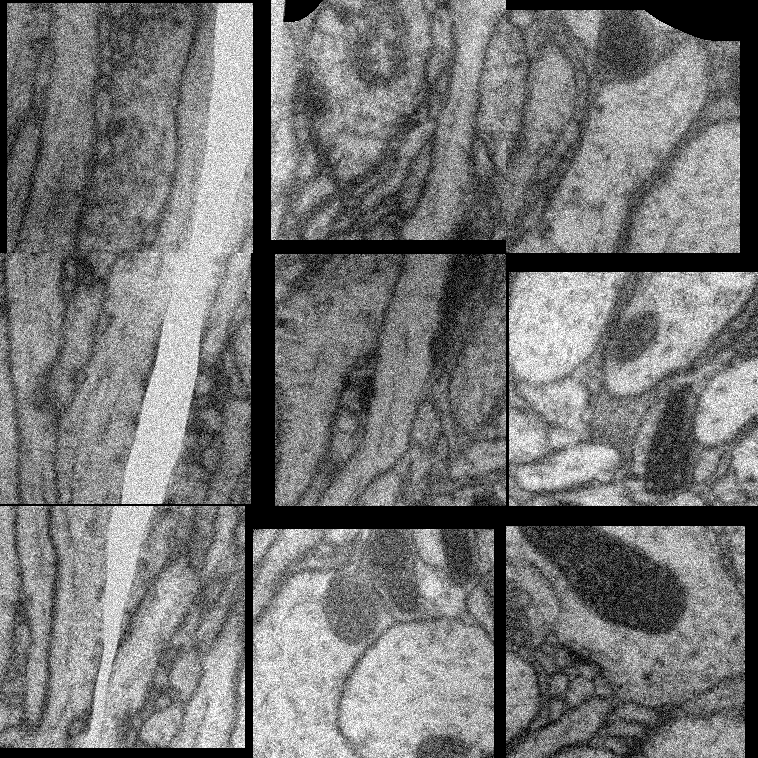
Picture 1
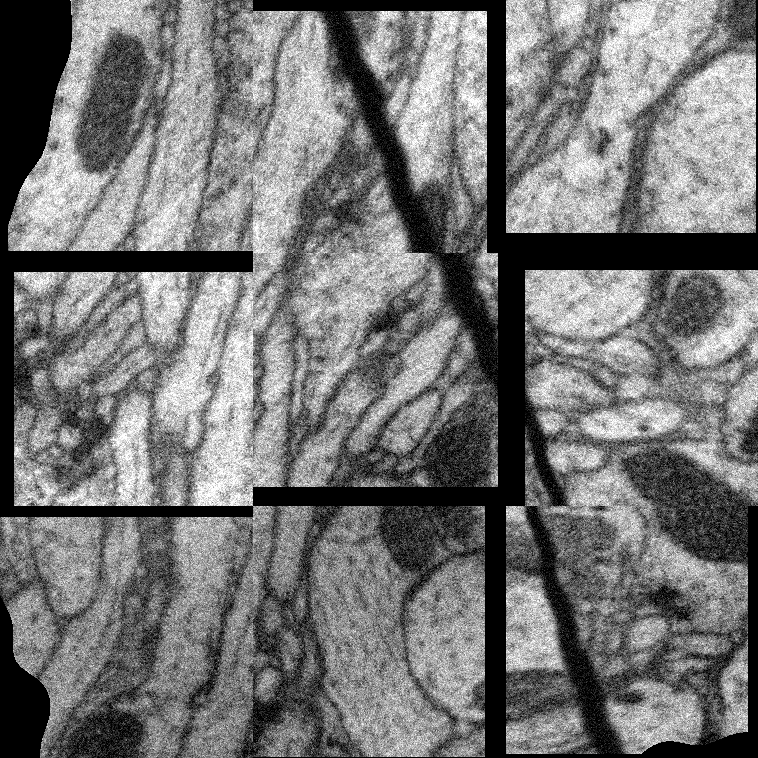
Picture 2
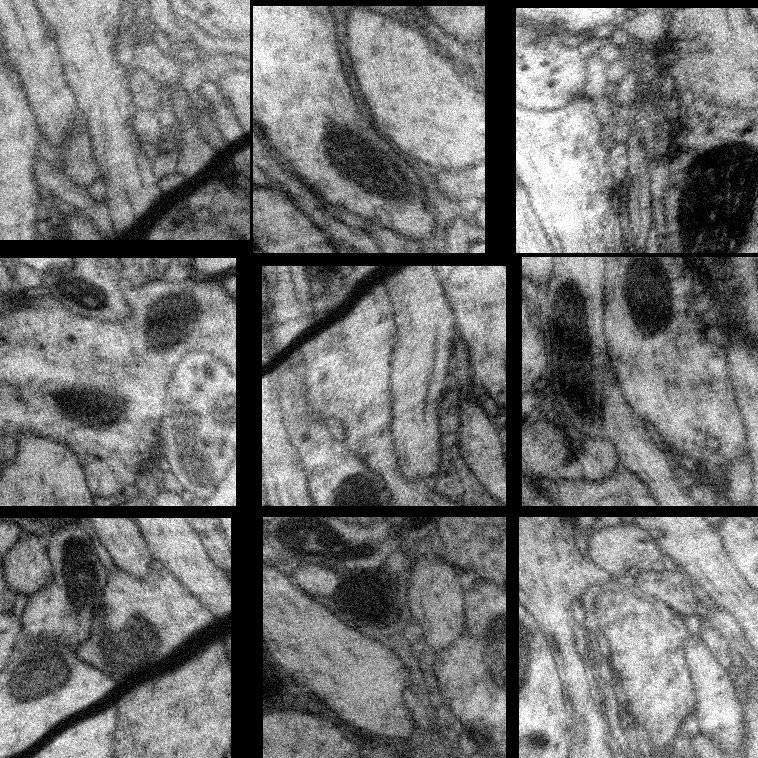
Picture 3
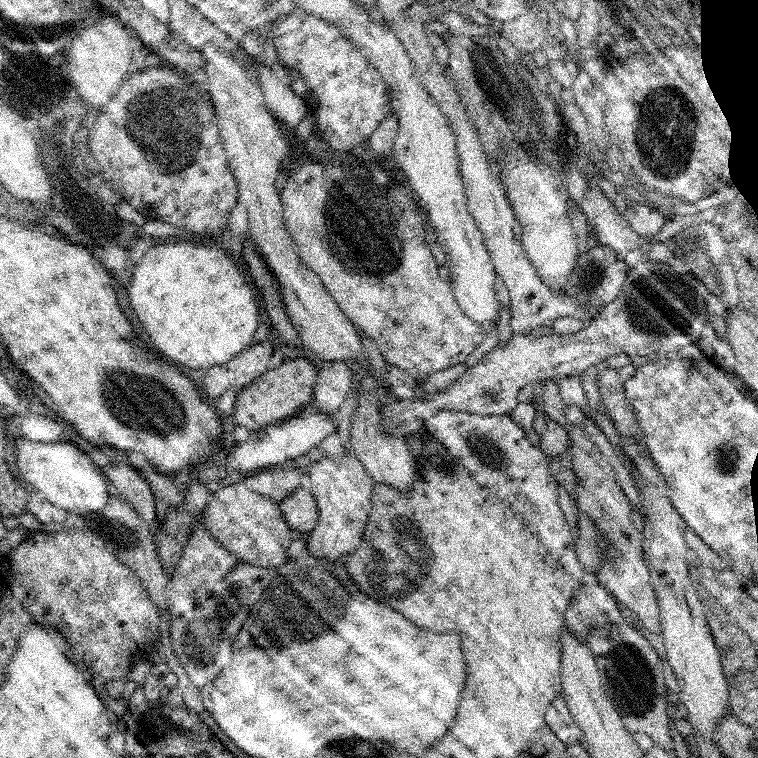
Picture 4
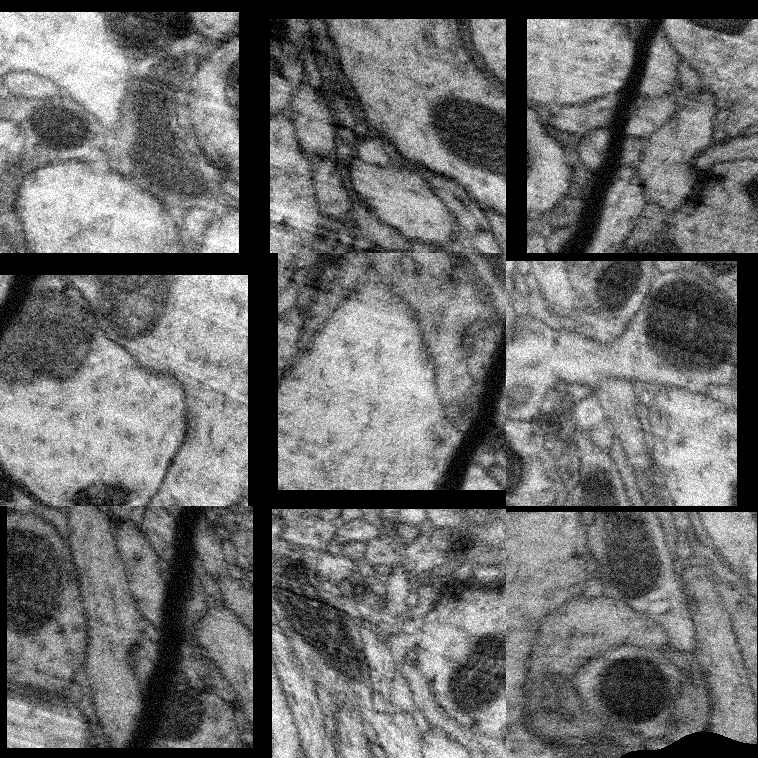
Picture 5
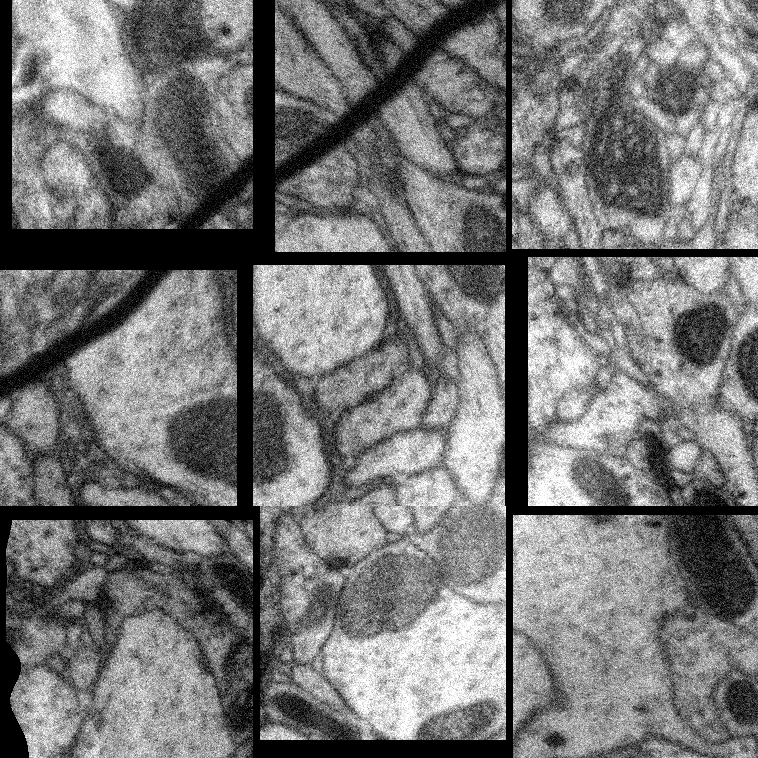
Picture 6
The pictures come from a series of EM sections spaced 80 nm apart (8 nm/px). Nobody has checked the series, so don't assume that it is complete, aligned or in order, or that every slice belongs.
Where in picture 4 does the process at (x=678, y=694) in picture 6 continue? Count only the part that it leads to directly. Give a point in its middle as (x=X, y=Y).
(x=591, y=607)

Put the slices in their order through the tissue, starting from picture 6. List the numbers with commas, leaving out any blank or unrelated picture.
6, 5, 4, 3, 2, 1

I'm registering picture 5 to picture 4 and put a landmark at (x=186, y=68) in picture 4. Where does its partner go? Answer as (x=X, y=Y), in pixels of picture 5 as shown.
(x=57, y=518)

